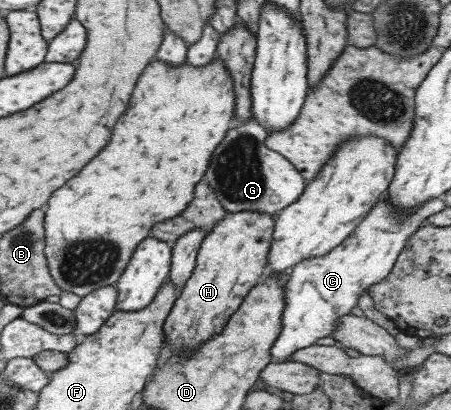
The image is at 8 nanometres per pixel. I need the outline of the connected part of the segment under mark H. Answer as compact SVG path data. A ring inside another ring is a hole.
M258 211L225 212L224 217L216 221L212 231L204 235L198 248L195 267L188 276L184 288L173 301L163 324L164 346L170 349L171 355L176 355L180 359L190 357L204 341L208 341L212 335L220 334L224 330L226 321L236 311L240 301L244 300L248 291L264 276L266 257L272 241L274 217Z

